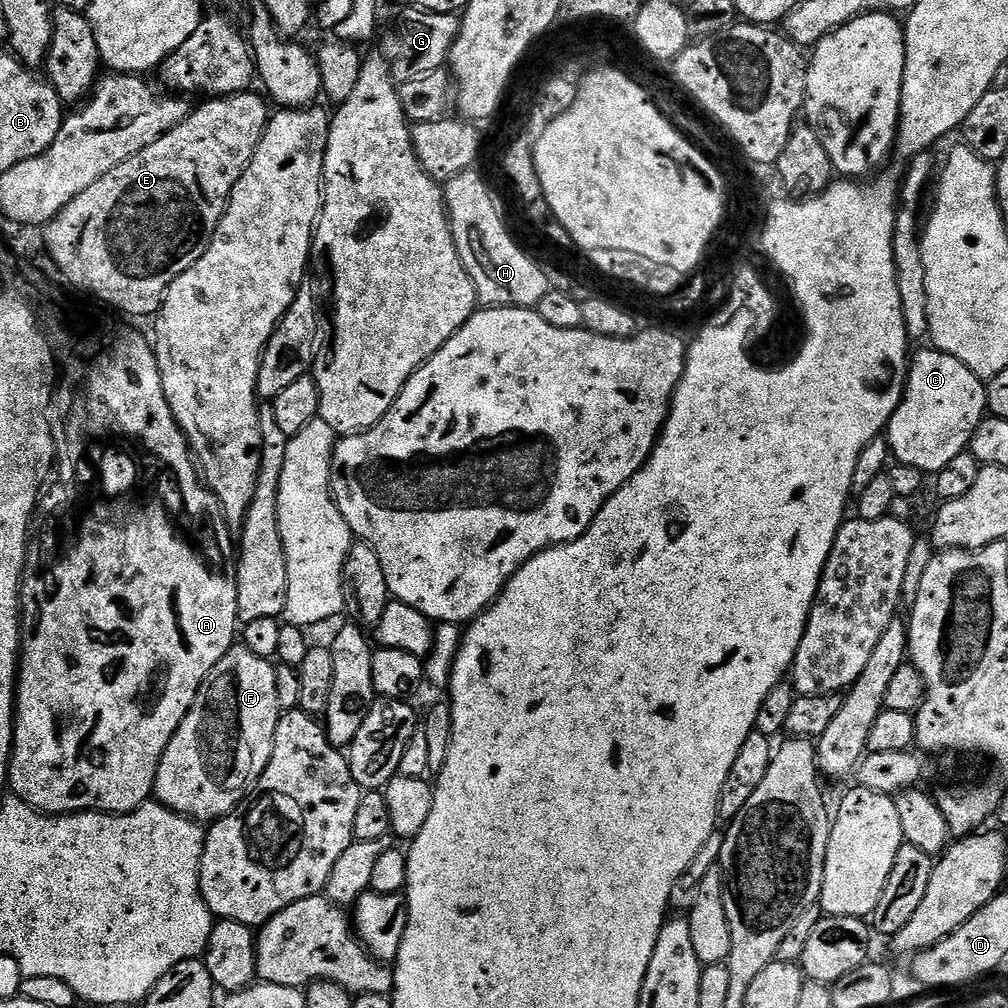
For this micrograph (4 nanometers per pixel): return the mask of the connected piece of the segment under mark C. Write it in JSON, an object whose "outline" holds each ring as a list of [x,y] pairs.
{"outline":[[[927,347],[911,355],[903,402],[892,415],[886,439],[897,463],[935,474],[971,445],[974,430],[988,412],[988,391],[987,383],[964,362]]]}

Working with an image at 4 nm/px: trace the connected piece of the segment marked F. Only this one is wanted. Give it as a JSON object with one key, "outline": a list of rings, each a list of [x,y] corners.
{"outline":[[[234,646],[210,670],[198,690],[186,718],[160,759],[154,796],[159,803],[197,822],[215,822],[229,816],[240,805],[270,762],[274,730],[280,721],[276,668],[272,660],[258,658],[243,646]]]}

